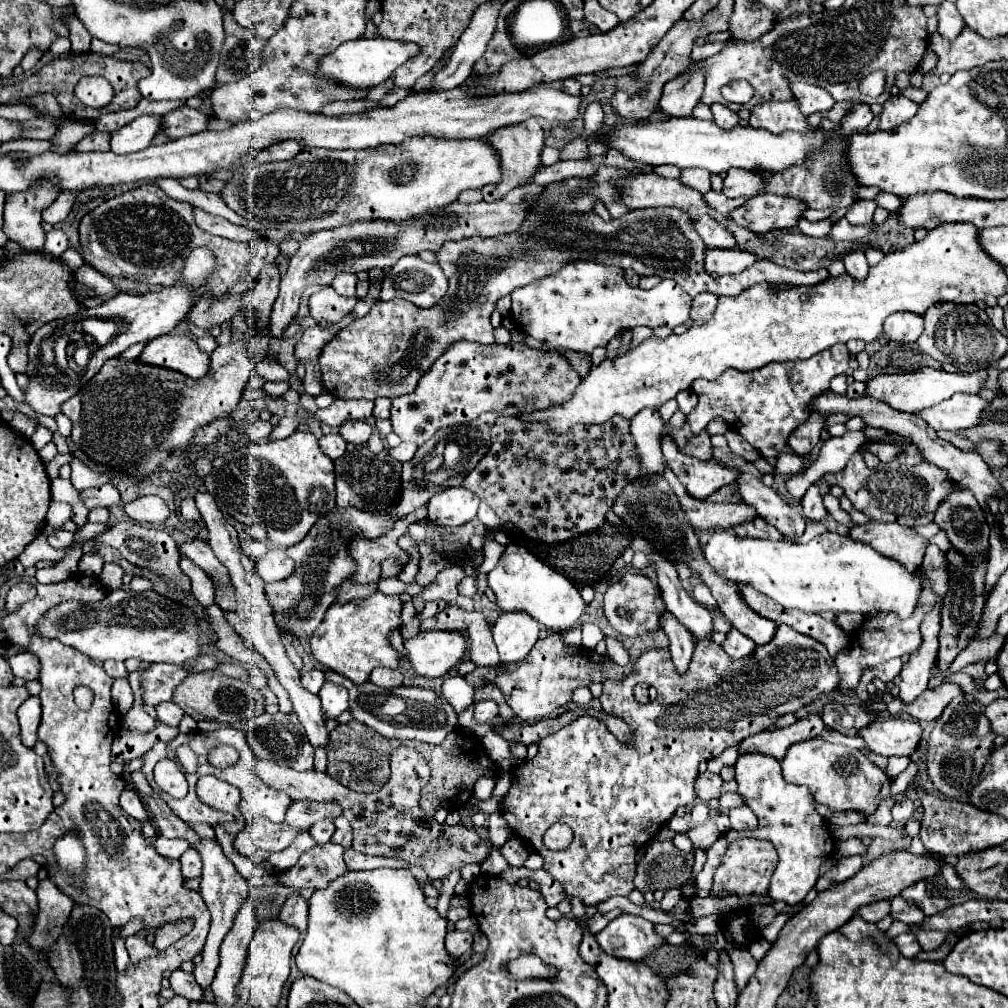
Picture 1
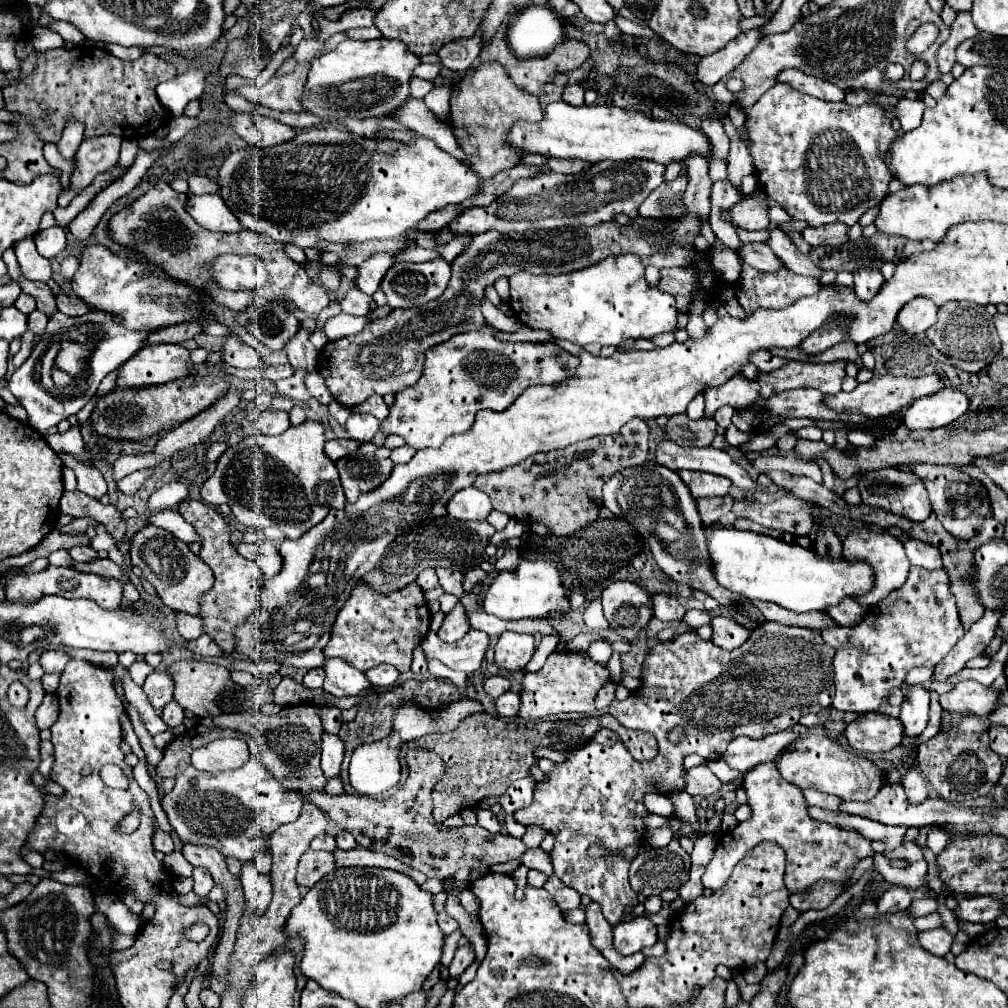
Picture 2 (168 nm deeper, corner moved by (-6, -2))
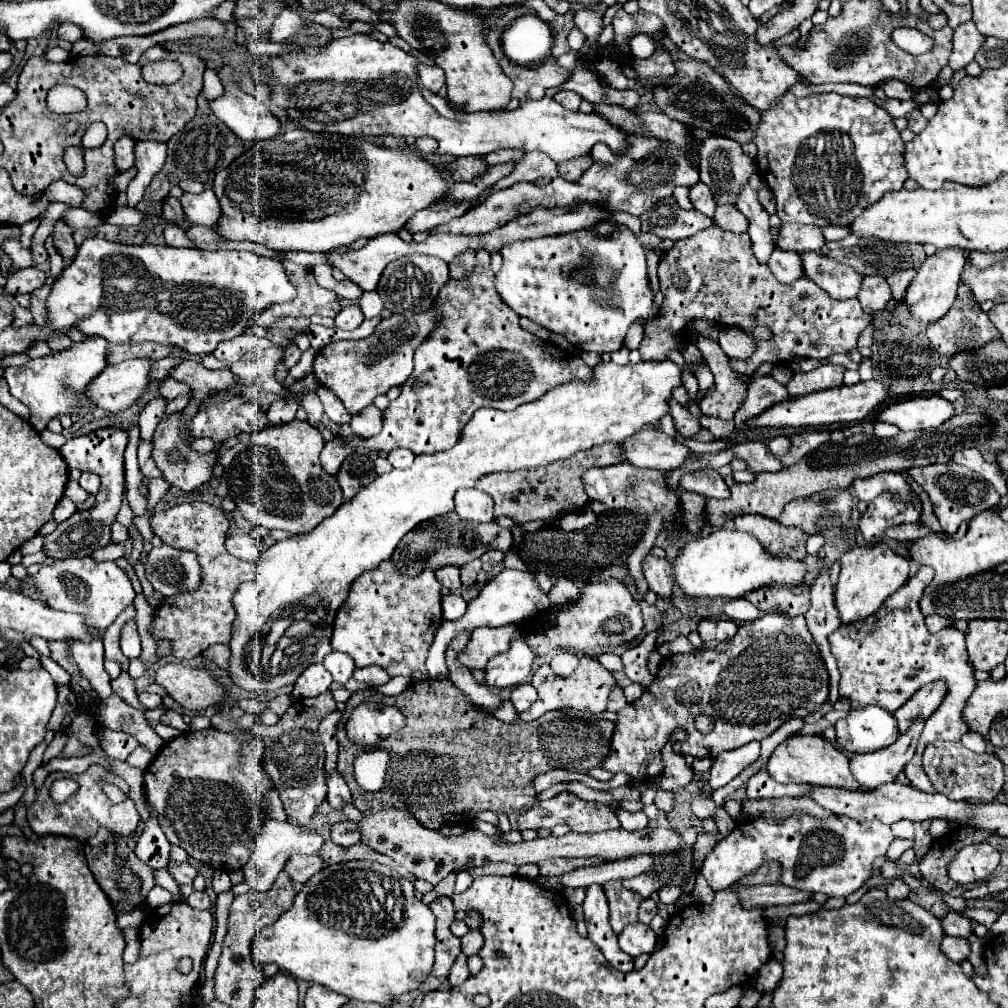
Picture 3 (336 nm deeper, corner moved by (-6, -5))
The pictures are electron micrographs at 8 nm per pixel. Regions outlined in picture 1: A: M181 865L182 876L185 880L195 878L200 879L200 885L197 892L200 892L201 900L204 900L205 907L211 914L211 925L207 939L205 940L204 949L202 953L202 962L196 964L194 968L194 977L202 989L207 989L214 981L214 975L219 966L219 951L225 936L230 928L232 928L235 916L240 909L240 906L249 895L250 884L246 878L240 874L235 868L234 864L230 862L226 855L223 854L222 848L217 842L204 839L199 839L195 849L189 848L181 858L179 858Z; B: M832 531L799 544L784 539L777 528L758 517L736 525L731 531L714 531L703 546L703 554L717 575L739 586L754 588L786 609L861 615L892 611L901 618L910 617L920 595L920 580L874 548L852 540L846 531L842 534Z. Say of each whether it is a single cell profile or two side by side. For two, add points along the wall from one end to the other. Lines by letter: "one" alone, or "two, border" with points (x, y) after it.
A: two, border (195, 849), (202, 862), (201, 877)
B: two, border (731, 530), (741, 536), (765, 537), (772, 540), (783, 539)

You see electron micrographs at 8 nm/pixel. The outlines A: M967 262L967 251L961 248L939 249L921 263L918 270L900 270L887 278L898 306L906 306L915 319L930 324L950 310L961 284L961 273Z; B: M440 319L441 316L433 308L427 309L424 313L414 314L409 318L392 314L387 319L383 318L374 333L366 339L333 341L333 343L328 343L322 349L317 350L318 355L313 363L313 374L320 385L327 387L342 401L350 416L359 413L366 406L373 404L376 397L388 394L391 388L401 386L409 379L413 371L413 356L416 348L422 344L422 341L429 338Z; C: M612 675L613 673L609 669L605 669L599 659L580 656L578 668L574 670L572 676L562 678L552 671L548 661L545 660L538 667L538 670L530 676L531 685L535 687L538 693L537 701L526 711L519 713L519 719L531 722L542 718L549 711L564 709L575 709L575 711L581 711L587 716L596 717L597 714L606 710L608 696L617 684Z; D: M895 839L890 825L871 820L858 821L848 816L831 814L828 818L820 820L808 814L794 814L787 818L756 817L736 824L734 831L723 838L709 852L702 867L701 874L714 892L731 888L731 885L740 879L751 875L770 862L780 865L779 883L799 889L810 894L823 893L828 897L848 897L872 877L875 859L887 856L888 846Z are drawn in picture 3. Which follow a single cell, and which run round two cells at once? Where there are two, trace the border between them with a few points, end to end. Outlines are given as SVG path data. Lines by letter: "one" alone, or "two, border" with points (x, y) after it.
A: two, border (917, 270), (907, 286), (904, 297), (905, 304)
B: one
C: one
D: one

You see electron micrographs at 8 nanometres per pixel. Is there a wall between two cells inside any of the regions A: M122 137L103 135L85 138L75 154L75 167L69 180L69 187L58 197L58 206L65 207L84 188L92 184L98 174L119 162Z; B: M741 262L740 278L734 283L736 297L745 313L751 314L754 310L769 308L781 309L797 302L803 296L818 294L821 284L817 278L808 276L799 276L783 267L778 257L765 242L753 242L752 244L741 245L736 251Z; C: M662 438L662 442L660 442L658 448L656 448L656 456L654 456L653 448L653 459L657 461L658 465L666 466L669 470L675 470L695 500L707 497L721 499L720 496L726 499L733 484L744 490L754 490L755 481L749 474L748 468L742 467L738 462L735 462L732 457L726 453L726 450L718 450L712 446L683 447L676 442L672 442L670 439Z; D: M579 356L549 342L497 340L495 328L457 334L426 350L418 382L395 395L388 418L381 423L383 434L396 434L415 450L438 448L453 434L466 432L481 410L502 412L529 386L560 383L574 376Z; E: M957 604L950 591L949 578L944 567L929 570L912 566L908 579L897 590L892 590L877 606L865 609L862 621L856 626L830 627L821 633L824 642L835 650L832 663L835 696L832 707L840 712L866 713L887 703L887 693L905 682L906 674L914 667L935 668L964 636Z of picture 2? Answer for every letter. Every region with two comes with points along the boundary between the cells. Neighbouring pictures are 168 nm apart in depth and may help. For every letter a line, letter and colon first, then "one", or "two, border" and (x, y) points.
A: one
B: two, border (741, 263), (745, 262), (757, 269), (769, 271), (782, 267)
C: two, border (677, 473), (683, 468), (707, 471), (725, 476), (733, 483)
D: one
E: one

